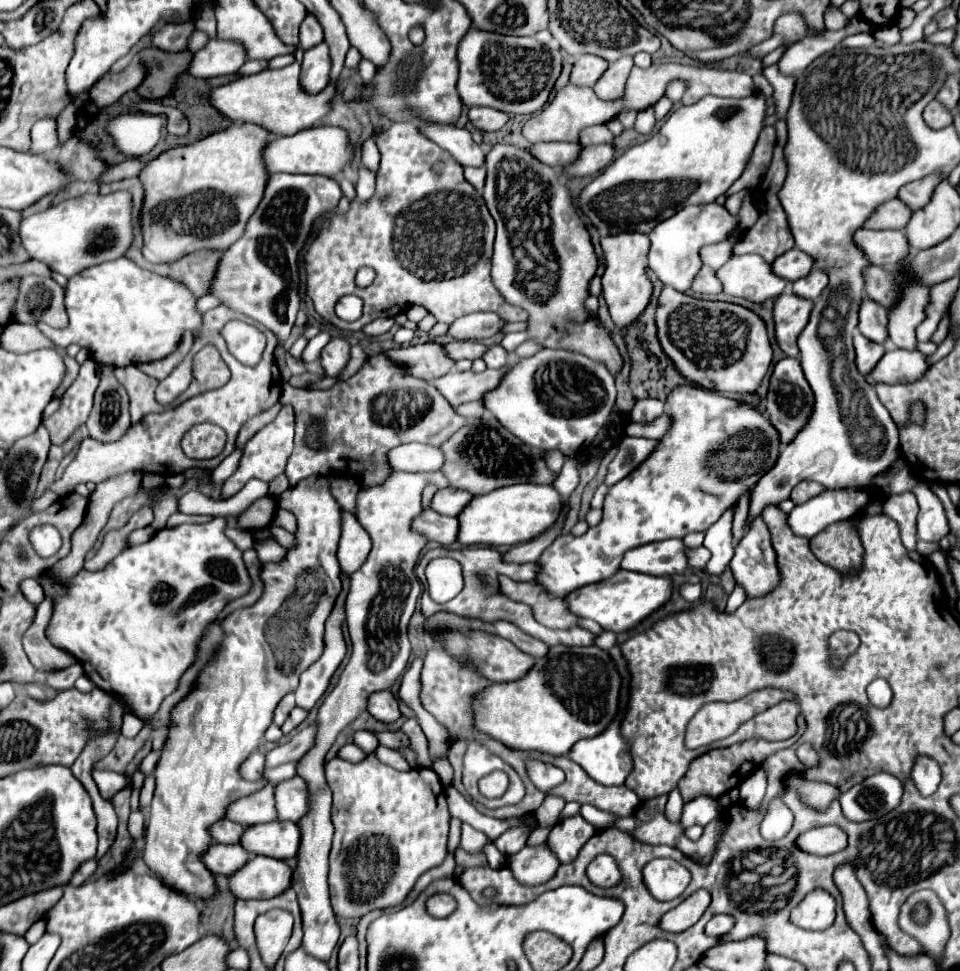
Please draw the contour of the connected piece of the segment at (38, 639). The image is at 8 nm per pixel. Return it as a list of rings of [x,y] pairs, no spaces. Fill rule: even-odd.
[[[45,596],[45,600],[37,606],[37,616],[31,628],[25,632],[22,644],[31,664],[39,670],[59,670],[76,663],[76,659],[61,649],[57,649],[45,636],[45,628],[53,616],[53,598]]]

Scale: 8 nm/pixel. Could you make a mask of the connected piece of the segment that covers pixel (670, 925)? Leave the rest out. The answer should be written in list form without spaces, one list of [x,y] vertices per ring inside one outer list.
[[[706,889],[697,890],[685,902],[681,902],[673,912],[667,912],[661,918],[661,928],[667,932],[687,930],[703,916],[711,899],[711,894]]]

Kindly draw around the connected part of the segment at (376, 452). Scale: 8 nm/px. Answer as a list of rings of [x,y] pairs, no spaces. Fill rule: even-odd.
[[[383,354],[367,358],[355,376],[337,382],[329,390],[301,390],[287,382],[281,390],[279,402],[291,404],[295,414],[294,449],[285,468],[289,488],[307,476],[323,476],[331,470],[341,474],[347,472],[349,476],[357,474],[361,486],[379,484],[391,472],[387,466],[387,452],[391,448],[407,442],[439,446],[465,424],[465,420],[433,386],[425,380],[403,376],[401,368],[389,362]],[[315,422],[323,426],[323,448],[311,448],[305,442],[307,428]],[[383,422],[397,424],[385,426]],[[401,422],[405,422],[405,426]]]

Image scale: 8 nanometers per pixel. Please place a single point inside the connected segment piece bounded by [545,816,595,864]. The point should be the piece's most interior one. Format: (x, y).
(566, 839)

